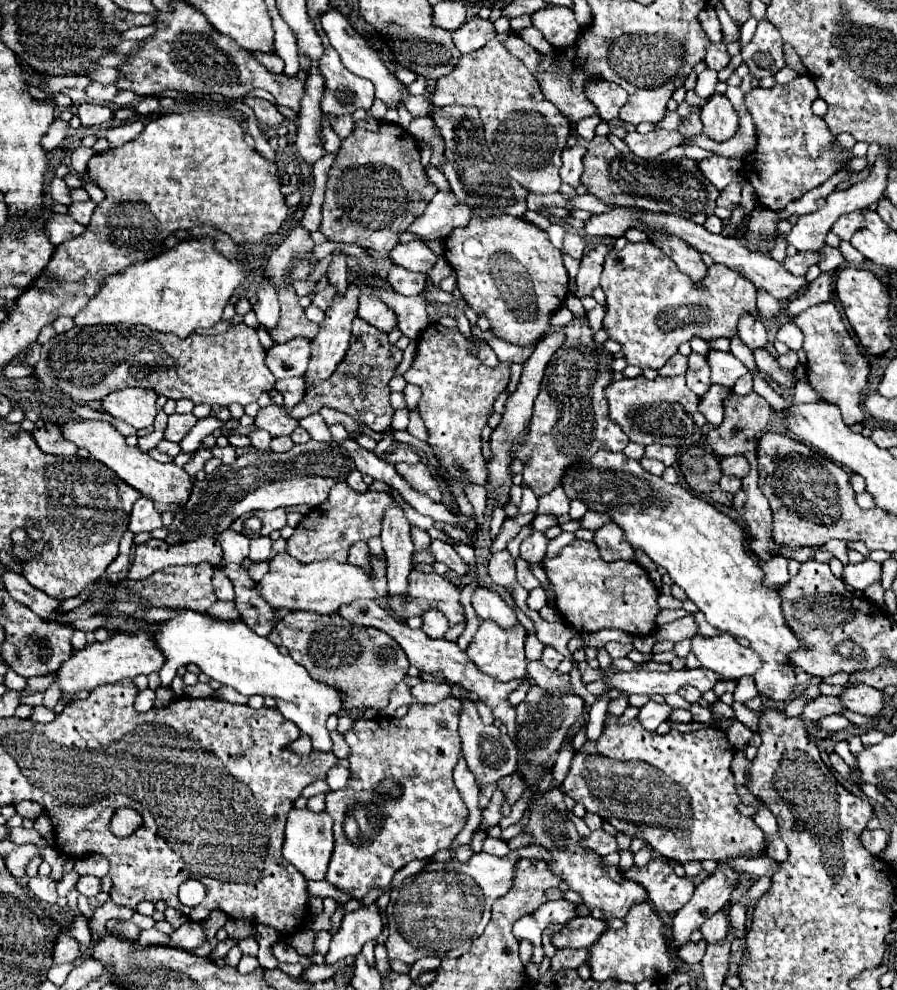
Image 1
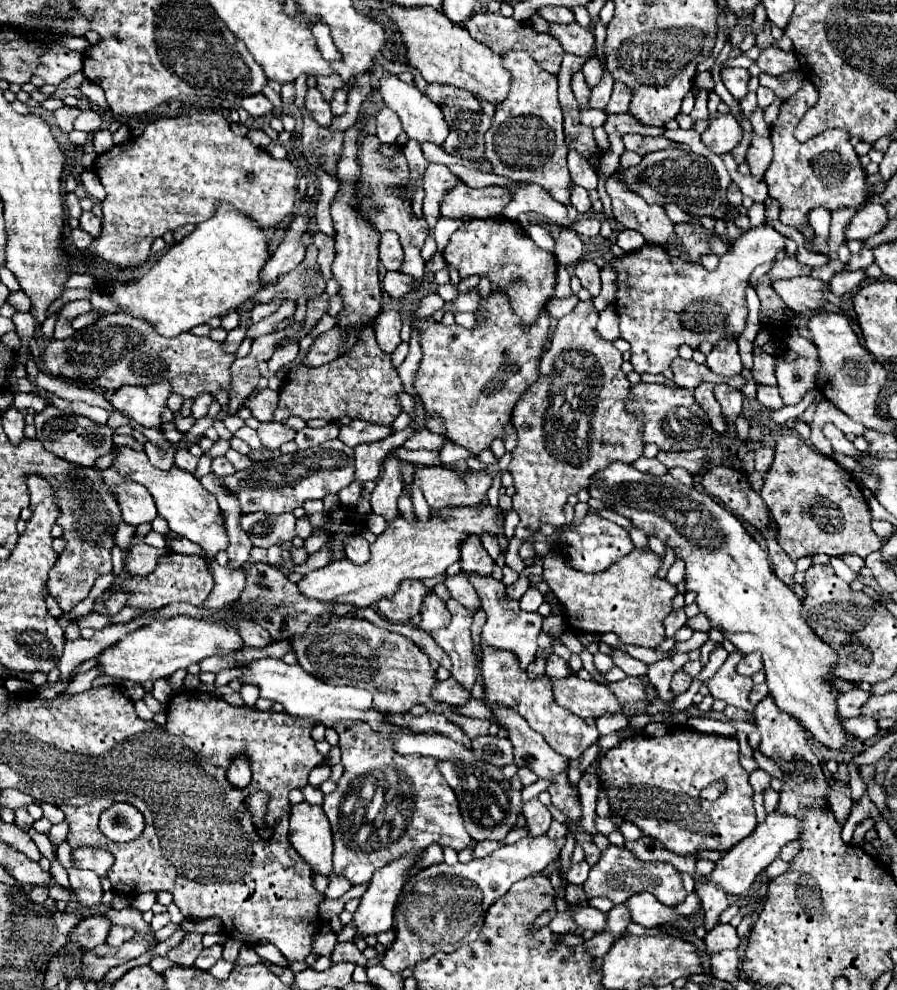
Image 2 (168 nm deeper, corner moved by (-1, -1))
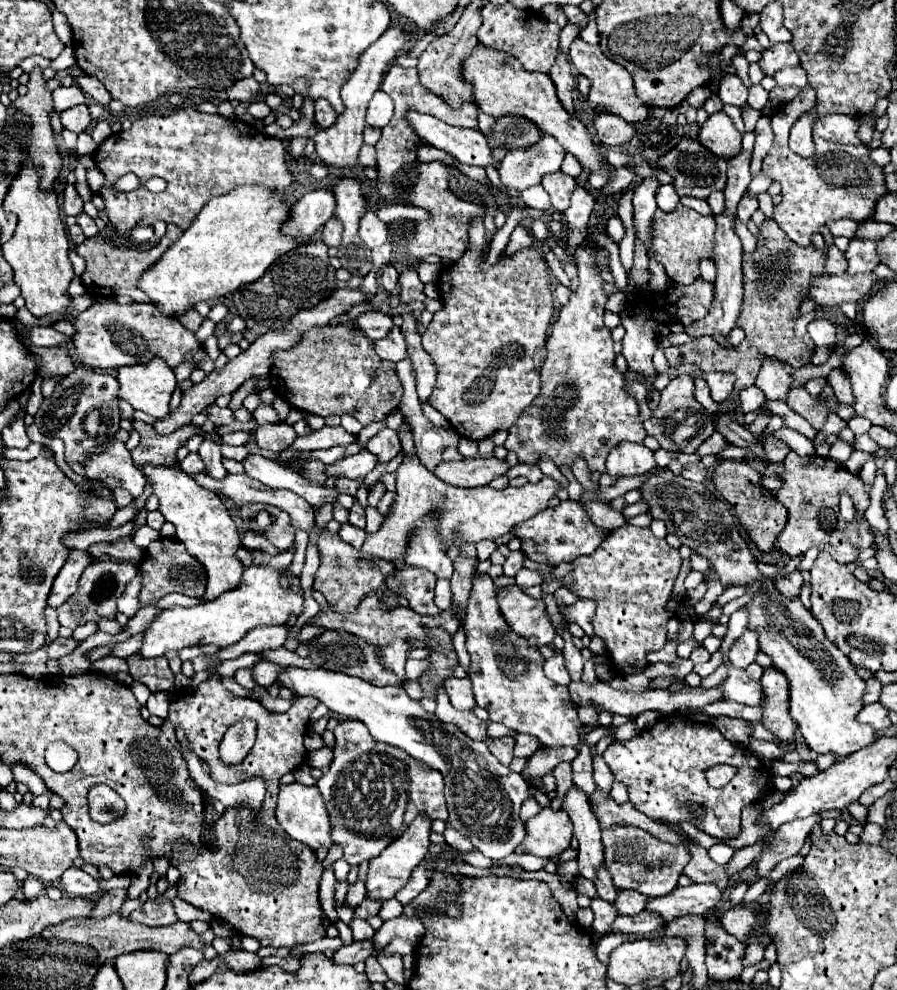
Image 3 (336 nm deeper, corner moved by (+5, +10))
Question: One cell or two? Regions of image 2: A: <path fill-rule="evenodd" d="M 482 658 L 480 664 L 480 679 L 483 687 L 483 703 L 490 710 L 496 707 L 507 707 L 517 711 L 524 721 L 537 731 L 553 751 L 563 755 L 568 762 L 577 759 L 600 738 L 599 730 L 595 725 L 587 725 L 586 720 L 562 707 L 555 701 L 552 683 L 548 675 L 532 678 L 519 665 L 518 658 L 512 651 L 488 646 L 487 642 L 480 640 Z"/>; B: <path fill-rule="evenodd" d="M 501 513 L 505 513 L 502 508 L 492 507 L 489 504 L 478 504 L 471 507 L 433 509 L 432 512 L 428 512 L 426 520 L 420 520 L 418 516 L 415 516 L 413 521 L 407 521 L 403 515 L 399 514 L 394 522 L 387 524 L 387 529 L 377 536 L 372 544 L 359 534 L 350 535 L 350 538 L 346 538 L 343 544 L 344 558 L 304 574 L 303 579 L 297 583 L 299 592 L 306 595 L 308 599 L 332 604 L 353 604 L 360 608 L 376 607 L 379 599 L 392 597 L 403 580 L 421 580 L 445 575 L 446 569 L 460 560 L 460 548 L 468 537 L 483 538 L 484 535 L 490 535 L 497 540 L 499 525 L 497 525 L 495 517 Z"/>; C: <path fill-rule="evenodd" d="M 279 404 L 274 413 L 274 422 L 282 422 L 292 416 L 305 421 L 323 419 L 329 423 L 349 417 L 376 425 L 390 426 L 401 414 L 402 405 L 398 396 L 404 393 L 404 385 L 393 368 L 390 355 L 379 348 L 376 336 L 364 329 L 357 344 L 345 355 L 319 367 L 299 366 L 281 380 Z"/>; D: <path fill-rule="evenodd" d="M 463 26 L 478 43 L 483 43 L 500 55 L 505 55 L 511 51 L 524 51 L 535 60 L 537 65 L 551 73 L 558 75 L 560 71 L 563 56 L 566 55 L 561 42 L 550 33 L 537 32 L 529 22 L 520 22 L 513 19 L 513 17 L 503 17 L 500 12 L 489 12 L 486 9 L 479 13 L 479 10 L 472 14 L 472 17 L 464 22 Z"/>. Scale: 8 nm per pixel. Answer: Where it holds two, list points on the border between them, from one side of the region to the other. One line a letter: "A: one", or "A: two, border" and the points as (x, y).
A: one
B: two, border (370, 544), (367, 560), (358, 563), (344, 558)
C: one
D: one

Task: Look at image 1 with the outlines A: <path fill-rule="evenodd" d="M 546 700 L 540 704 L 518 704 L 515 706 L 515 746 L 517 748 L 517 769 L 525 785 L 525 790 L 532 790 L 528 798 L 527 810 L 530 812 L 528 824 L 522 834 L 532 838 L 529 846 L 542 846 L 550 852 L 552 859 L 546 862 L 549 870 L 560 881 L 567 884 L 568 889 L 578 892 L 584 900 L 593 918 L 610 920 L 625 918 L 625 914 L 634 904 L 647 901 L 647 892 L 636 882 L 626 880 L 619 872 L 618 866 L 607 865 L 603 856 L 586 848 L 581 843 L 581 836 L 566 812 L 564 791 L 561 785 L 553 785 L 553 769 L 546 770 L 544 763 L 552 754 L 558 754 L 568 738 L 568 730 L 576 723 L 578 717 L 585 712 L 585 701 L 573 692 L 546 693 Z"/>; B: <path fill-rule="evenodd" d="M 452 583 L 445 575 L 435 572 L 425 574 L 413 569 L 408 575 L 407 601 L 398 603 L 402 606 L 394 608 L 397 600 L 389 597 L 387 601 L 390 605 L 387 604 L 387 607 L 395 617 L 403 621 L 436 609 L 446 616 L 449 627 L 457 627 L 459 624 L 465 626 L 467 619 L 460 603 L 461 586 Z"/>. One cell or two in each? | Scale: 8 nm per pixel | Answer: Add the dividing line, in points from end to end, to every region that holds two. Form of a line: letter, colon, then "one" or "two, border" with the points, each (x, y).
A: one
B: one

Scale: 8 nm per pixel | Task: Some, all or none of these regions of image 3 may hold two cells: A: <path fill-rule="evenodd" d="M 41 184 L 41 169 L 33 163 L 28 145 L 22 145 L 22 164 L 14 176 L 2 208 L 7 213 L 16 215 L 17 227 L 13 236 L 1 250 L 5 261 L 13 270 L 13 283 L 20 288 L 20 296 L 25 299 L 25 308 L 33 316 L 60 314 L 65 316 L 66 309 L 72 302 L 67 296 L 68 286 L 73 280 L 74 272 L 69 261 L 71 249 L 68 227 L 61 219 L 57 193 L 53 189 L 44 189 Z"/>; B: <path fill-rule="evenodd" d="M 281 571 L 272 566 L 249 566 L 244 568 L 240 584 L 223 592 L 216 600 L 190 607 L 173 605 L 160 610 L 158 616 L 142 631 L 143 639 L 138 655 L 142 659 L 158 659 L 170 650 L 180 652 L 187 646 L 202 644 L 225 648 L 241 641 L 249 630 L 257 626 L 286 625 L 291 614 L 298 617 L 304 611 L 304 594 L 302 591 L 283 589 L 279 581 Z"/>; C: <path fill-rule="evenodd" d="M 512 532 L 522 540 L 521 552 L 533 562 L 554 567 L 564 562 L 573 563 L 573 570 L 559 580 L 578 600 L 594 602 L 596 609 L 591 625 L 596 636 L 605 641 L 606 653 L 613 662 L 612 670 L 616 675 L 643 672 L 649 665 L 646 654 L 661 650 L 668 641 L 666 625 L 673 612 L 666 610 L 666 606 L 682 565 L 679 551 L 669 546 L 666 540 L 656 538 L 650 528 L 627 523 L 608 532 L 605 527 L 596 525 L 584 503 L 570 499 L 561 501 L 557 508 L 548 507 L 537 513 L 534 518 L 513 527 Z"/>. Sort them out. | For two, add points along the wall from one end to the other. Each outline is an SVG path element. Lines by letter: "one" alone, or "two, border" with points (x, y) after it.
A: one
B: one
C: two, border (608, 532), (594, 551), (577, 557), (573, 562)

